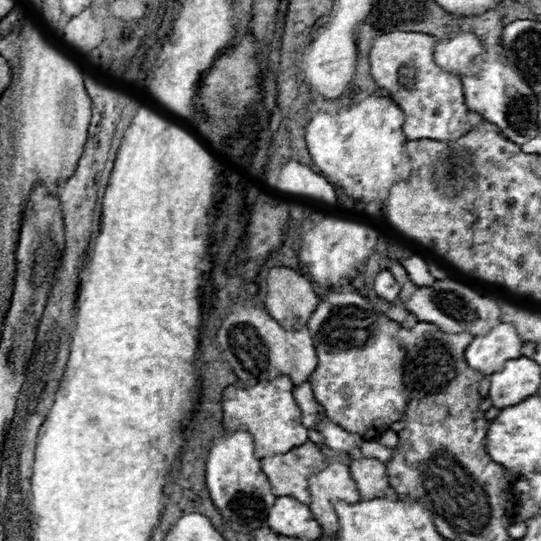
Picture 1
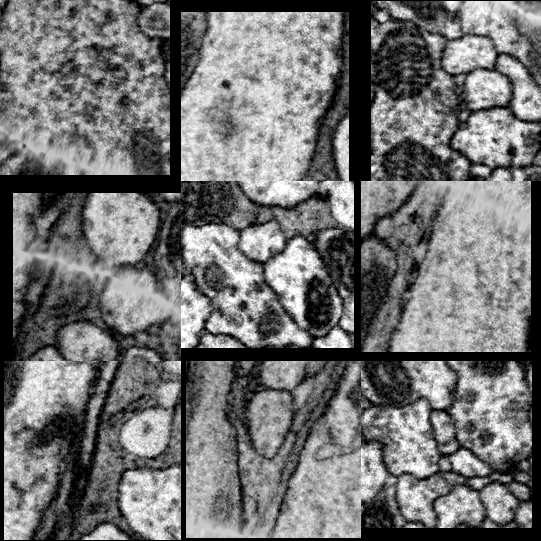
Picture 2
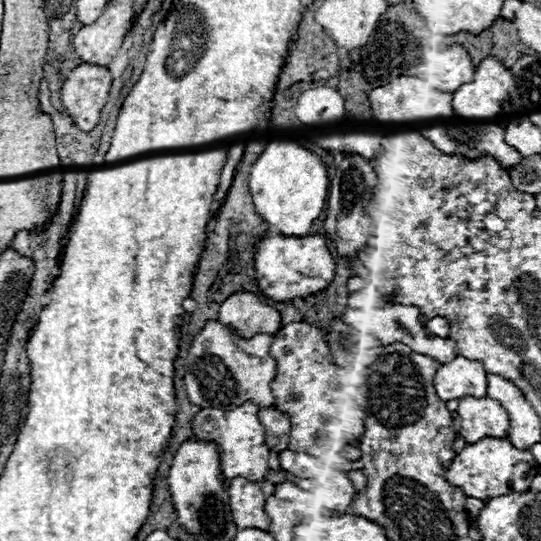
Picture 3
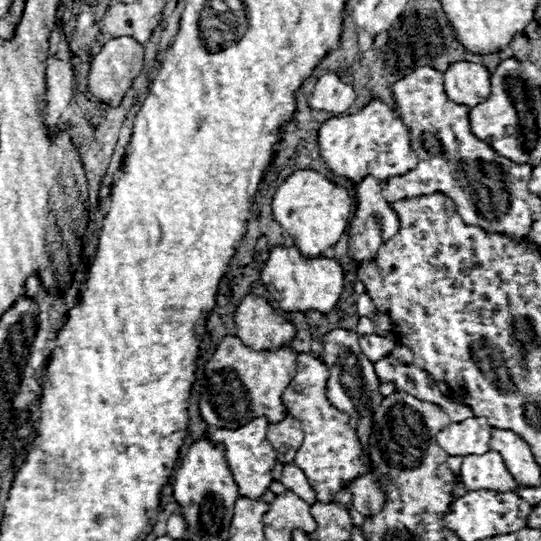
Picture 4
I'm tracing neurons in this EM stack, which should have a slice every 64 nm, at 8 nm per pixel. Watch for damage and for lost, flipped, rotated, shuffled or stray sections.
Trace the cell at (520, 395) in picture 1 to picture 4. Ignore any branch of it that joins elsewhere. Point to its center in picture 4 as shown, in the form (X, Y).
(488, 472)

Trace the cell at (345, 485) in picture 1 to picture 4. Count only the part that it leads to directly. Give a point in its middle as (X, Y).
(286, 512)

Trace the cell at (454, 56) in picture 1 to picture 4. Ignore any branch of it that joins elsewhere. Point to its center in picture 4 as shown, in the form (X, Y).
(468, 84)

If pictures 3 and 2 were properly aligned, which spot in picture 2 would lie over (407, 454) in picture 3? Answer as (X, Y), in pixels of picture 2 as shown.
(411, 122)

